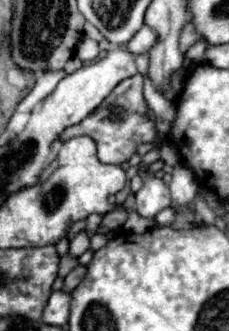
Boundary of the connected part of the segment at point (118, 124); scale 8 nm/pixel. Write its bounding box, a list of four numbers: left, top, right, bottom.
[58,73,156,165]

